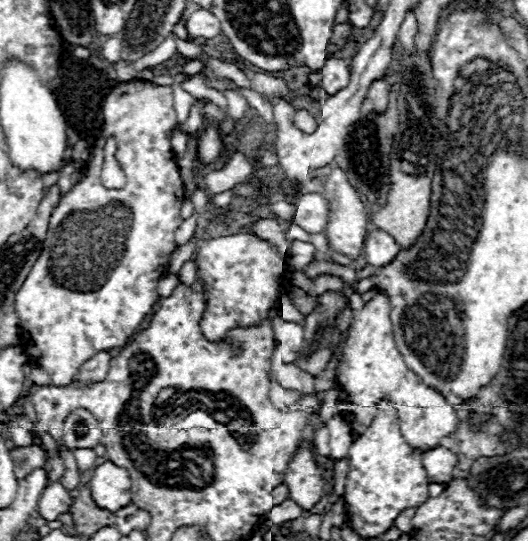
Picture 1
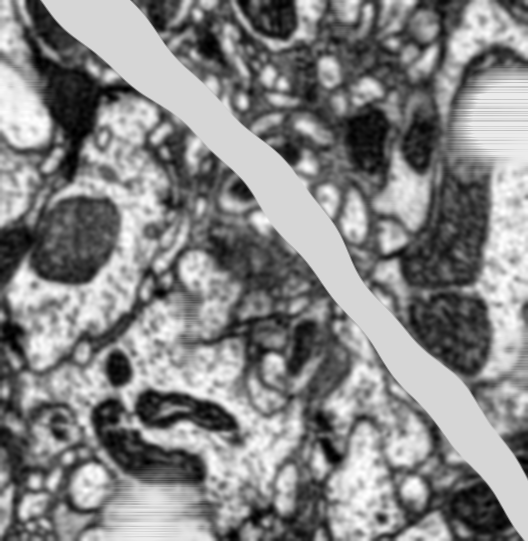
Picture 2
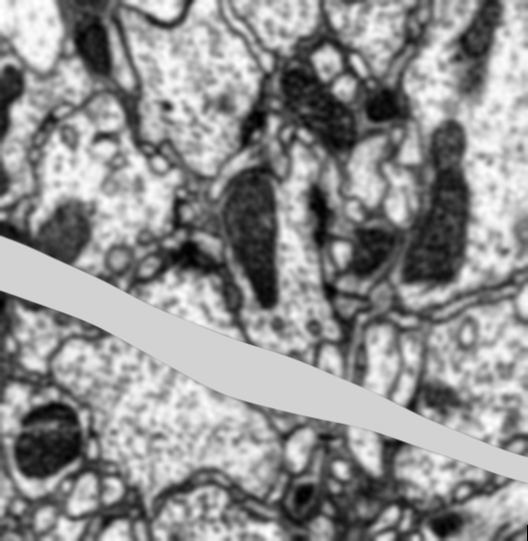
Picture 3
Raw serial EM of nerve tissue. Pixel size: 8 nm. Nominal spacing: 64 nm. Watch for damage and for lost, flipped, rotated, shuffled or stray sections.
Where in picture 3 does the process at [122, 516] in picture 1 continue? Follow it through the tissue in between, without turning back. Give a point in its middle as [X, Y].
[114, 489]

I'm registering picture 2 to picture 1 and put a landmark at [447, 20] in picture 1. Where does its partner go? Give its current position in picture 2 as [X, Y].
[461, 21]

